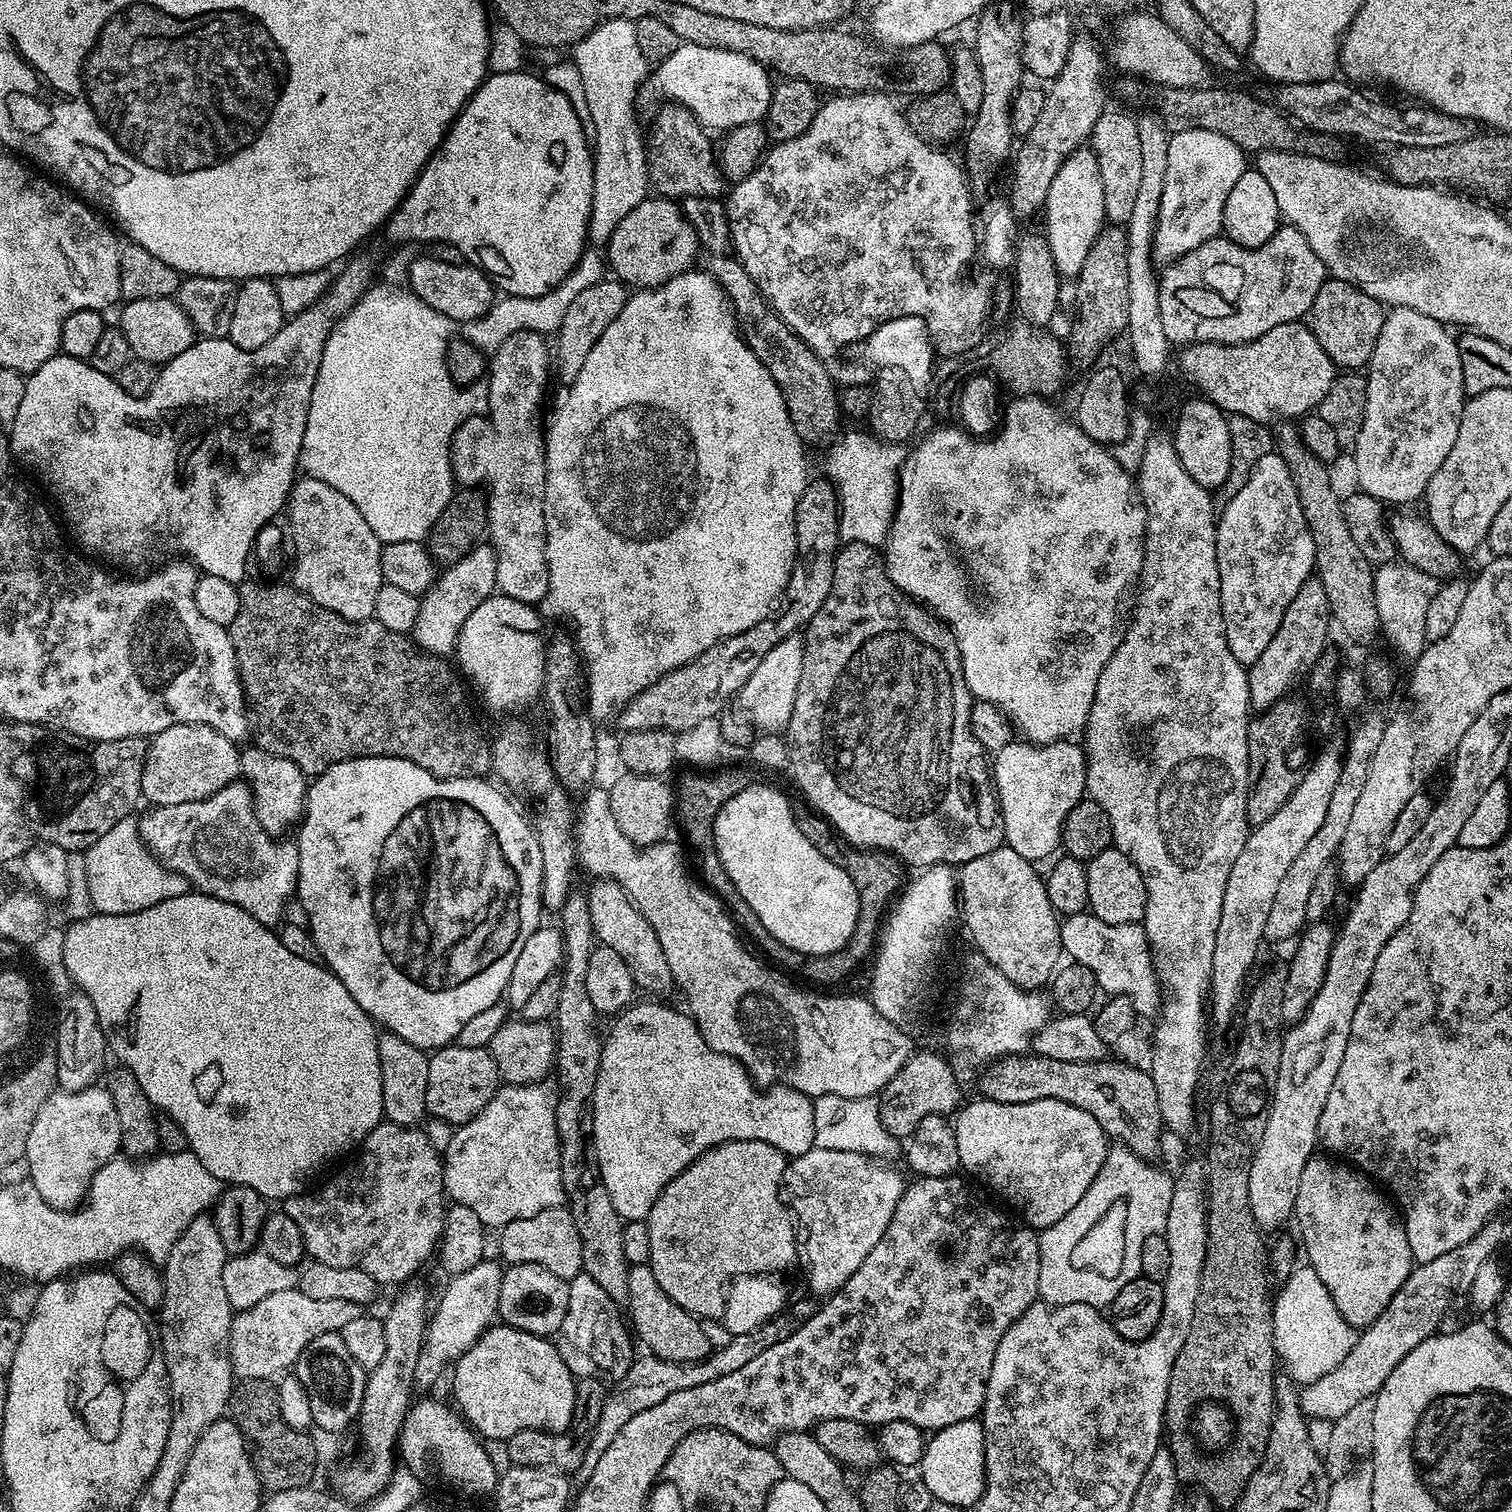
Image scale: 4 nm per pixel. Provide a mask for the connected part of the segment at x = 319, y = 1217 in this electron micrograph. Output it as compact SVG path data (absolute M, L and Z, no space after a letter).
M381 1122L374 1130L370 1130L370 1134L358 1146L358 1151L351 1157L352 1165L344 1168L341 1172L336 1172L321 1188L305 1190L299 1196L288 1196L282 1201L282 1211L290 1218L294 1218L294 1222L298 1222L298 1230L302 1230L302 1238L304 1239L304 1251L315 1263L325 1264L326 1266L346 1266L347 1268L357 1268L363 1270L365 1274L370 1274L370 1278L374 1278L377 1285L396 1284L403 1285L405 1282L411 1281L412 1276L428 1259L433 1259L434 1253L437 1251L440 1235L444 1229L444 1214L446 1211L446 1193L444 1190L444 1162L441 1153L436 1152L436 1148L432 1145L432 1140L424 1132L419 1132L419 1127L403 1128L397 1124Z

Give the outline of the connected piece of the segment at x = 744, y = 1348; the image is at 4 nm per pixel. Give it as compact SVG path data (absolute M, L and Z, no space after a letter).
M806 1302L798 1303L794 1308L794 1313L782 1312L776 1317L769 1319L758 1329L750 1331L744 1335L733 1335L728 1344L722 1348L717 1347L705 1360L697 1360L694 1364L679 1364L663 1360L651 1354L644 1354L644 1357L636 1358L625 1374L615 1381L616 1385L607 1389L604 1401L602 1402L602 1414L598 1414L598 1422L592 1427L592 1438L586 1446L586 1454L582 1458L582 1466L575 1472L577 1481L583 1482L594 1474L594 1466L598 1466L598 1458L602 1458L602 1453L618 1438L622 1426L634 1418L634 1414L642 1414L642 1410L650 1410L650 1406L658 1406L662 1398L670 1398L670 1394L678 1394L678 1390L686 1390L690 1386L702 1386L702 1382L714 1382L726 1374L732 1374L739 1367L746 1366L753 1358L763 1351L776 1345L778 1341L785 1341L786 1338L794 1334L800 1328L802 1318L811 1315L812 1306Z

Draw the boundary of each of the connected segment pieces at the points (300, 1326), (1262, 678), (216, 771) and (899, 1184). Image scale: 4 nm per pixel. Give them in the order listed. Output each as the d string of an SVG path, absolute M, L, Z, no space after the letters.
M299 1287L272 1294L257 1305L233 1315L228 1339L228 1357L232 1371L241 1380L279 1377L295 1365L296 1359L313 1338L322 1338L322 1334L331 1332L340 1333L346 1322L351 1322L361 1314L359 1304L309 1298L307 1294L300 1292Z
M1313 574L1306 582L1302 582L1302 590L1294 594L1294 602L1286 606L1286 614L1282 614L1282 626L1270 638L1262 658L1258 658L1248 669L1248 685L1250 686L1250 702L1253 709L1263 710L1274 706L1289 695L1288 692L1300 679L1311 673L1325 648L1329 647L1328 624L1332 620L1330 602L1326 598L1326 589L1322 587L1320 577Z
M170 726L170 730L162 730L148 740L146 762L142 766L142 797L157 808L206 798L241 775L240 753L234 741L210 726Z
M814 1146L806 1150L806 1154L791 1157L788 1162L792 1166L792 1180L796 1180L800 1196L804 1196L804 1200L794 1206L794 1212L802 1225L803 1235L804 1232L808 1235L808 1272L812 1275L812 1288L828 1294L845 1284L852 1270L862 1266L862 1262L866 1262L866 1254L878 1246L882 1234L886 1234L886 1226L890 1226L890 1218L894 1218L898 1202L904 1197L906 1179L898 1169L888 1165L891 1163L846 1150L826 1150Z

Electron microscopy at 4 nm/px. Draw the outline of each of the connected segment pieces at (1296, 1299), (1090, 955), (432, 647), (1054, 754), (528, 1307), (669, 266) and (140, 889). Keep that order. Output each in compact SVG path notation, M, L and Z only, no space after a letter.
M1311 1266L1293 1268L1280 1288L1280 1294L1275 1295L1272 1306L1272 1338L1276 1341L1279 1363L1297 1385L1303 1386L1322 1378L1322 1374L1330 1374L1330 1370L1334 1370L1334 1366L1338 1366L1338 1362L1342 1362L1342 1358L1350 1354L1358 1338L1358 1332L1346 1322L1346 1318L1342 1318L1342 1314L1338 1314L1338 1306L1334 1306L1330 1290L1322 1286L1322 1278L1318 1278L1318 1274Z
M1085 910L1067 917L1060 926L1060 946L1065 953L1068 952L1075 963L1086 966L1094 974L1096 987L1101 993L1108 996L1125 996L1134 1002L1137 1017L1155 1017L1159 1013L1162 1003L1162 985L1156 976L1156 967L1152 964L1152 951L1148 949L1148 939L1144 933L1143 923L1111 925L1102 922L1091 911Z
M481 542L476 545L466 558L447 565L439 573L432 587L419 597L420 609L416 625L410 636L416 647L423 648L434 656L451 657L456 650L456 643L460 637L462 626L486 598L490 598L497 591L496 571L498 562L491 543Z
M1071 739L1052 744L1013 742L994 754L994 787L1000 798L1007 839L1024 840L1024 857L1033 862L1041 862L1061 847L1067 815L1086 796L1088 762L1083 747L1072 743L1076 742Z
M509 1264L503 1273L499 1319L510 1328L535 1336L555 1337L566 1315L570 1299L569 1281L558 1278L558 1274L550 1274L550 1270L537 1264Z
M647 198L640 205L635 206L634 210L630 211L622 222L619 222L614 234L610 235L606 247L606 264L611 275L621 284L631 286L636 290L657 288L670 282L670 278L689 271L695 265L692 263L695 262L696 255L701 255L702 252L698 234L694 226L690 226L690 222L685 218L683 207L675 199L655 199Z
M135 819L120 820L111 830L106 830L94 846L84 852L86 882L90 886L90 902L96 912L102 914L134 914L166 898L178 898L190 890L189 882L182 874L170 871L152 857L140 837L140 825Z

